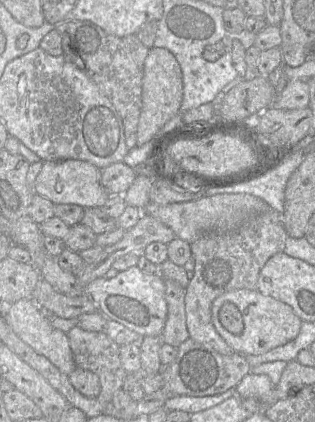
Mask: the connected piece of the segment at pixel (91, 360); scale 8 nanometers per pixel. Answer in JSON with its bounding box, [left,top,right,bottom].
[67,326,127,402]

